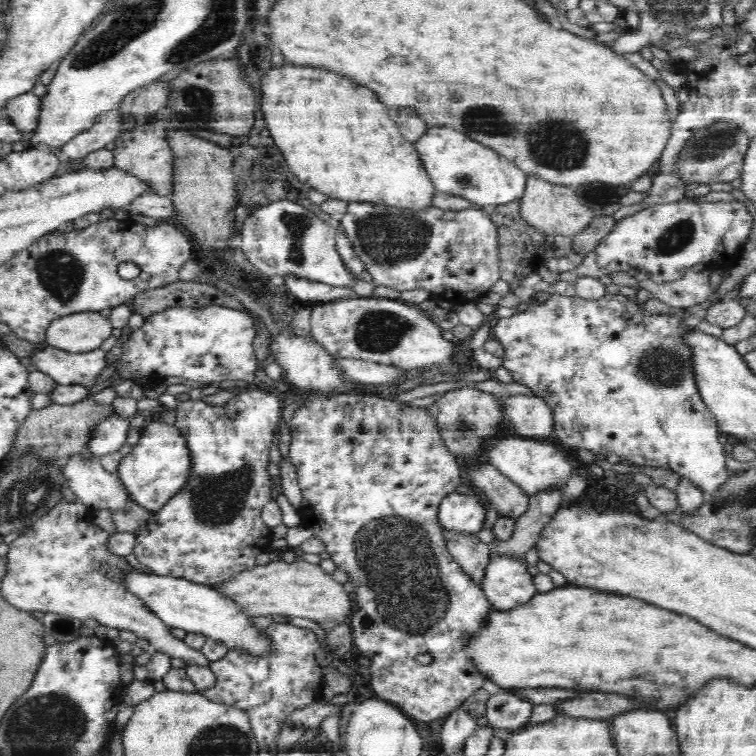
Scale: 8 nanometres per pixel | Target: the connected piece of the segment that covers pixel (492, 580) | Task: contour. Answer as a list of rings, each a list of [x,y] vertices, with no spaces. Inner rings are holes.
[[[494,552],[486,566],[481,588],[490,603],[490,609],[510,609],[531,600],[538,591],[533,584],[534,577],[528,572],[528,563],[516,552]]]

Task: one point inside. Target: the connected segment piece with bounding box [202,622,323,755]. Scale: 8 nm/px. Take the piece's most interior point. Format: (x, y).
(268, 690)

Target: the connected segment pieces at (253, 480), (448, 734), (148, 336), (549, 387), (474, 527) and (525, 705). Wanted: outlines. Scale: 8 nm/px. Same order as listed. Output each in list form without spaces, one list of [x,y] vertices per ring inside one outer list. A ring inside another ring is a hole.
[[[261,386],[252,391],[246,391],[232,397],[225,404],[212,406],[205,401],[188,399],[178,402],[175,408],[177,413],[177,425],[184,432],[184,435],[189,439],[189,447],[193,453],[193,460],[196,461],[196,467],[193,468],[193,479],[189,480],[189,486],[184,491],[176,495],[165,507],[154,512],[153,519],[147,523],[140,525],[134,532],[137,538],[137,545],[134,547],[133,553],[136,559],[148,566],[154,575],[157,576],[172,576],[192,581],[197,581],[202,584],[209,584],[214,587],[224,586],[228,582],[237,579],[242,572],[248,572],[256,567],[256,556],[261,552],[270,551],[274,538],[270,527],[267,527],[260,517],[262,508],[267,502],[272,500],[272,490],[270,489],[270,481],[272,477],[267,473],[267,463],[269,462],[269,447],[276,441],[276,436],[279,428],[278,418],[281,415],[280,401],[271,393],[263,390]]]
[[[462,706],[455,709],[447,715],[441,729],[441,737],[439,741],[439,751],[446,755],[462,751],[464,740],[468,738],[476,729],[476,719],[463,710]]]
[[[209,306],[201,309],[169,308],[163,313],[145,317],[145,323],[124,340],[119,338],[117,345],[110,351],[109,363],[121,359],[119,370],[131,371],[149,378],[160,376],[170,380],[190,382],[192,380],[211,384],[223,380],[240,380],[251,382],[258,368],[254,353],[254,338],[258,336],[260,316],[253,311]]]
[[[620,293],[606,294],[598,297],[598,300],[586,300],[578,295],[562,296],[551,295],[545,303],[531,304],[523,312],[518,312],[510,317],[501,318],[493,327],[493,338],[498,339],[504,347],[503,366],[512,375],[513,382],[524,384],[532,390],[533,394],[545,400],[552,408],[555,418],[555,431],[558,443],[564,444],[566,448],[577,448],[577,450],[590,450],[594,455],[608,455],[616,453],[618,456],[631,460],[633,463],[651,467],[668,468],[673,471],[674,477],[677,474],[685,476],[700,485],[706,493],[714,492],[722,480],[728,476],[723,445],[720,444],[721,430],[718,428],[718,421],[714,413],[710,410],[706,401],[701,397],[699,386],[697,385],[697,353],[693,348],[690,338],[697,334],[699,329],[686,326],[686,322],[678,315],[648,314],[646,302],[630,300]]]
[[[454,492],[446,496],[439,510],[444,529],[477,533],[484,528],[488,504],[480,496]]]
[[[500,688],[490,696],[485,716],[492,728],[513,732],[529,724],[534,706],[519,689]]]

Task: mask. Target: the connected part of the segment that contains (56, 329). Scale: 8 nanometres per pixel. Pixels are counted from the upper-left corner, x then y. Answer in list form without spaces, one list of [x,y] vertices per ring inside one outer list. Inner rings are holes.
[[[82,311],[53,320],[48,327],[44,345],[68,352],[88,352],[100,348],[114,330],[111,320],[99,312]]]

